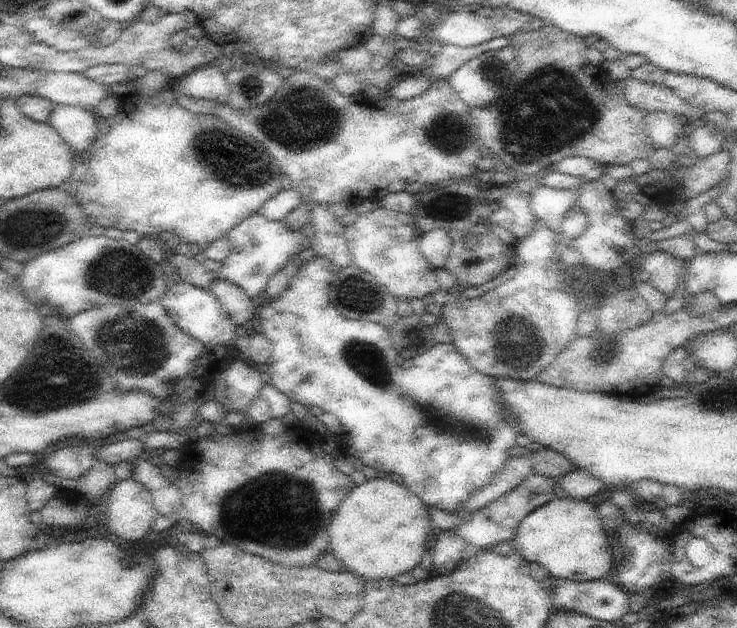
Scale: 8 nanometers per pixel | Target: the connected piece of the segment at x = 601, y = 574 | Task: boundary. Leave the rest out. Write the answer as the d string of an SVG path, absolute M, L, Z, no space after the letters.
M552 499L531 512L519 524L513 543L527 563L544 567L551 577L572 581L615 578L618 566L612 557L613 538L604 528L595 505L586 500Z

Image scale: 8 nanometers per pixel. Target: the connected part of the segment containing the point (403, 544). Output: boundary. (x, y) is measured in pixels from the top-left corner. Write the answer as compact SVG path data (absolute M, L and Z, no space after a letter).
M376 477L355 485L334 512L329 550L355 576L394 580L428 560L433 527L429 508L404 483Z

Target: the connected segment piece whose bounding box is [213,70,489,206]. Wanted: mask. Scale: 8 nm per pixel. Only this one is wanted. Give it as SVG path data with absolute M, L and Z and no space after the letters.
M294 70L290 73L286 73L284 85L278 90L273 100L247 110L234 109L229 103L218 104L214 108L213 115L218 116L234 129L241 131L243 134L254 138L259 144L262 144L262 147L266 148L266 151L274 156L274 160L278 162L278 166L280 166L283 175L292 179L292 188L295 188L300 194L301 200L306 203L328 205L331 203L349 201L352 206L356 206L366 199L379 203L380 200L388 196L388 194L405 191L408 184L412 182L420 182L424 187L429 187L449 179L462 178L462 180L464 180L465 178L470 178L477 169L481 178L486 178L486 176L489 175L487 167L485 166L485 157L484 154L482 154L482 149L485 145L480 138L478 126L476 126L474 120L472 120L470 106L454 92L454 88L450 86L449 79L436 79L430 85L430 88L420 96L416 96L408 102L398 102L398 104L396 104L396 100L394 100L394 106L396 106L396 108L389 108L390 112L385 112L385 109L376 108L365 94L344 96L344 94L334 87L332 81L326 81L324 78L306 70Z

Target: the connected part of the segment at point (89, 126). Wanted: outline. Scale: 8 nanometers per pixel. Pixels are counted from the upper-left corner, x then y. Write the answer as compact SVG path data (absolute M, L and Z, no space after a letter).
M57 105L48 123L74 152L84 153L98 138L96 118L95 111Z

